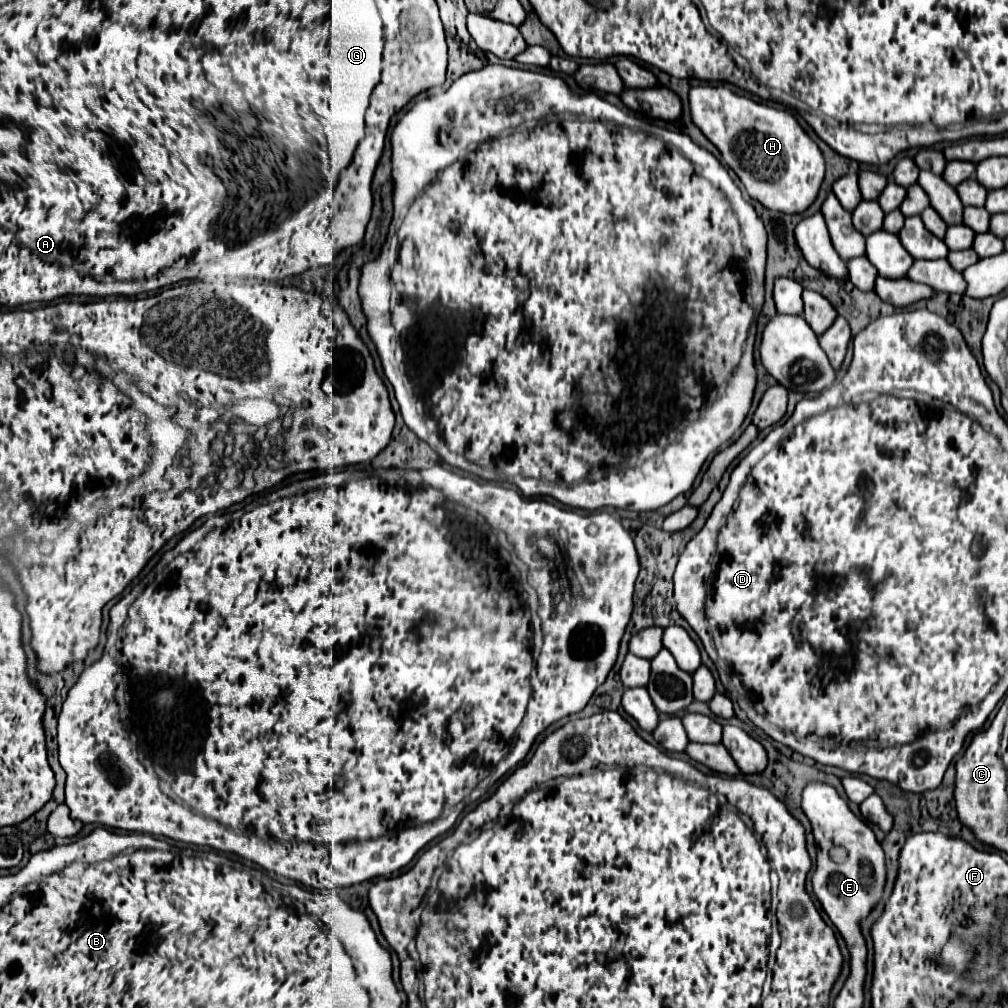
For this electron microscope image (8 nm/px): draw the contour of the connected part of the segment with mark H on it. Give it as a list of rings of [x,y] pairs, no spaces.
[[[723,84],[692,87],[689,108],[695,126],[719,148],[725,164],[739,176],[749,196],[765,208],[795,214],[807,210],[817,198],[825,162],[819,146],[789,112],[739,96]]]

